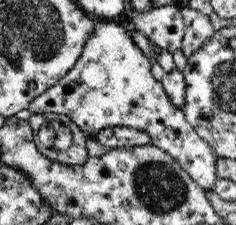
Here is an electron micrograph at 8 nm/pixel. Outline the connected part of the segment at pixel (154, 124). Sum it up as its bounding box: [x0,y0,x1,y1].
[29,20,217,191]

